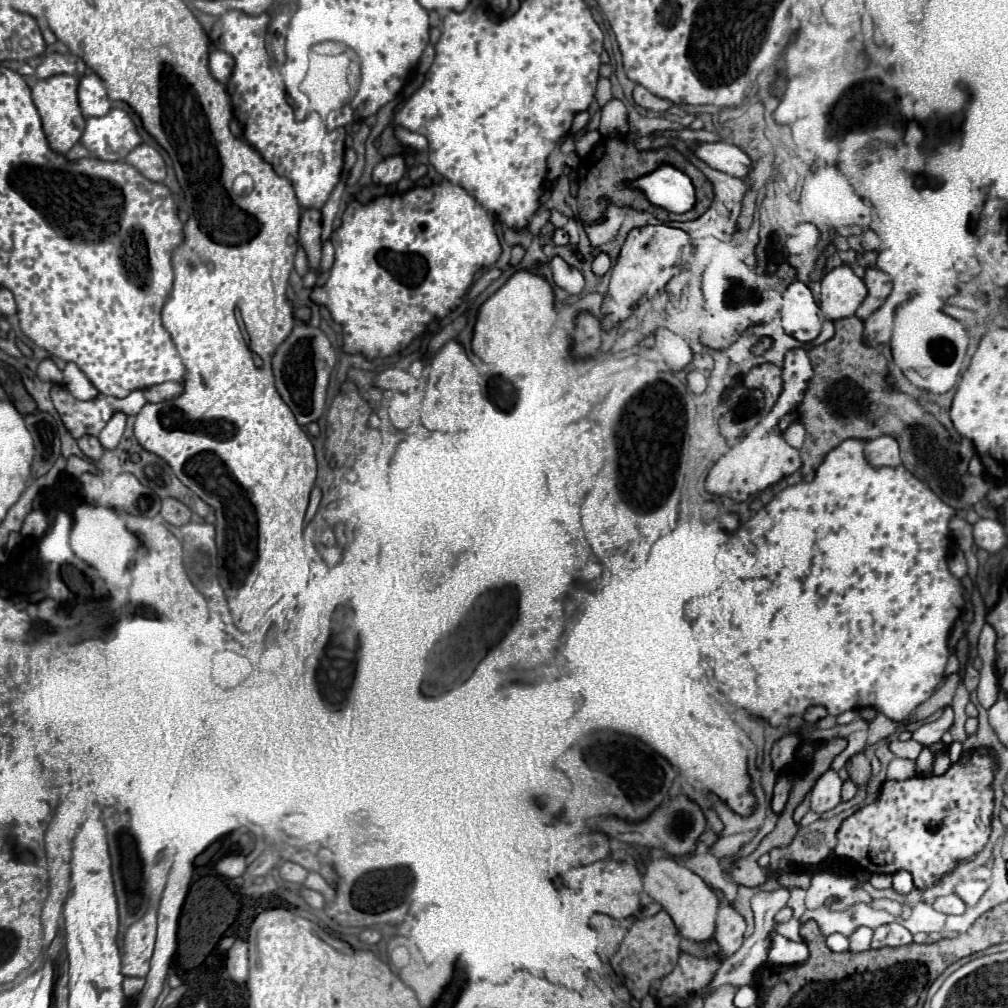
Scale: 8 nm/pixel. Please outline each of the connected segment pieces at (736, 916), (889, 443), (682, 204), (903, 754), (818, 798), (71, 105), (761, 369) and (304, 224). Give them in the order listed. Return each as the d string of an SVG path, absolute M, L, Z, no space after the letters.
M724 904L716 920L716 942L720 944L724 956L732 956L744 938L744 916L730 904Z
M880 436L866 442L866 460L872 466L900 466L900 446L894 436Z
M660 166L656 172L632 182L632 186L640 188L652 204L670 212L682 214L694 206L694 186L690 178L672 166Z
M892 740L890 742L890 750L898 756L898 758L910 758L910 760L916 760L920 750L922 750L922 744L918 744L916 740Z
M830 768L828 772L824 772L816 780L816 784L810 792L812 794L812 810L822 814L822 812L834 808L840 802L840 786L842 786L842 780L836 770Z
M58 74L46 80L38 80L32 88L32 100L40 112L42 126L52 150L66 154L74 144L80 142L80 132L84 132L84 120L86 120L78 106L78 78L68 74Z
M760 364L754 366L746 376L744 376L744 384L748 388L758 388L764 392L766 396L766 406L772 408L772 404L776 402L780 390L782 390L782 370L776 368L774 364Z
M316 208L302 210L298 242L304 246L304 250L308 254L310 268L314 270L318 266L320 254L322 254L322 244L320 244L320 210L316 210Z

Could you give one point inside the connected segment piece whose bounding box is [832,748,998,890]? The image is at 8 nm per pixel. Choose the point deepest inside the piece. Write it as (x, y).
(927, 826)

